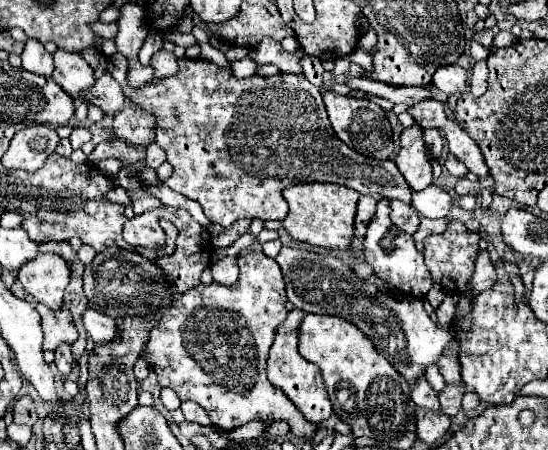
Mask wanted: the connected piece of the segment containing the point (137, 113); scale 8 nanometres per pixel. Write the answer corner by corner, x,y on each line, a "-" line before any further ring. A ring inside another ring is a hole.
137,106
123,108
113,118
113,134
131,146
147,148
149,144
153,144
155,130
157,130
157,118
145,110
139,110

